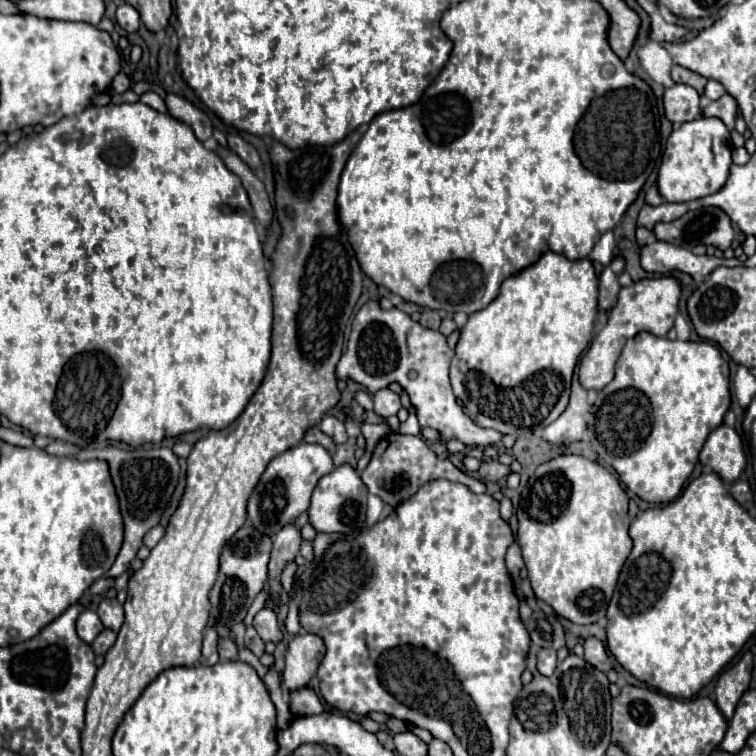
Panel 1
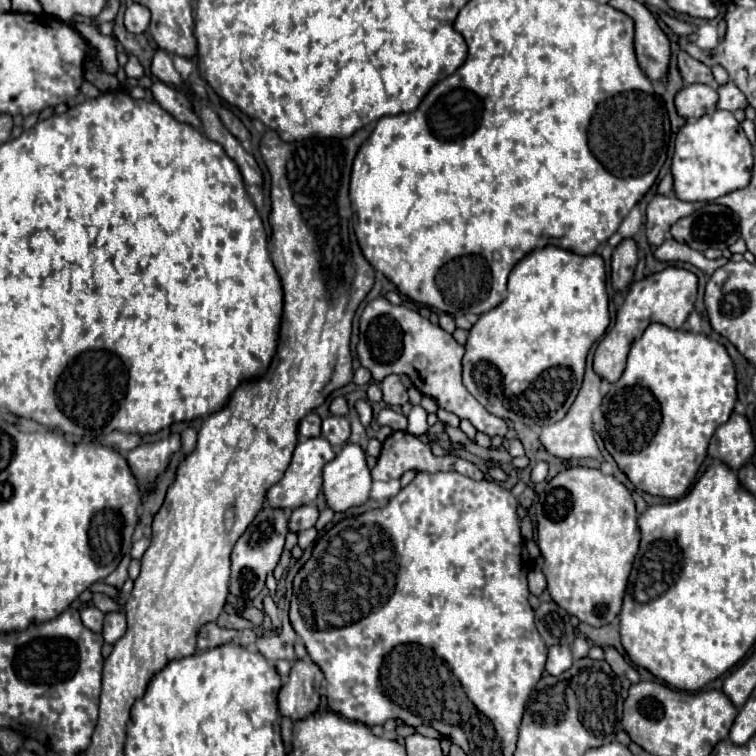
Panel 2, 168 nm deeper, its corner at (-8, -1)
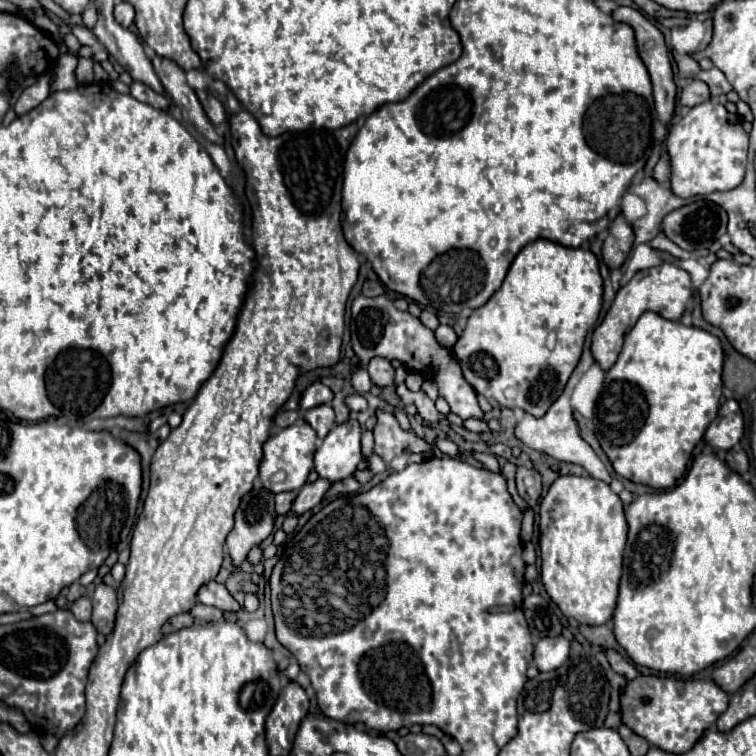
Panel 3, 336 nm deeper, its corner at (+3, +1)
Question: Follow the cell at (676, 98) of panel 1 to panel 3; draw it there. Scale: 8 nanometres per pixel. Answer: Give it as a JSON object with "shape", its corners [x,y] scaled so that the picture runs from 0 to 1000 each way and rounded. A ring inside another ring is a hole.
{"shape":[[[913,106],[902,116],[899,130],[897,130],[899,140],[910,140],[910,143],[915,143],[915,140],[921,140],[926,135],[934,135],[934,132],[939,132],[939,122],[937,122],[937,114],[931,108],[926,108],[926,106]]]}

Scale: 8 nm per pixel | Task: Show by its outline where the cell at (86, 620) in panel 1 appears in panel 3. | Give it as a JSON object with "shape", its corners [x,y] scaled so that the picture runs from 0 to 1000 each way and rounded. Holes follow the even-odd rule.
{"shape":[[[108,788],[108,791],[103,791],[103,794],[93,802],[93,807],[95,807],[95,812],[98,812],[101,820],[116,823],[116,820],[119,820],[119,812],[122,812],[122,796],[119,796],[116,788]]]}

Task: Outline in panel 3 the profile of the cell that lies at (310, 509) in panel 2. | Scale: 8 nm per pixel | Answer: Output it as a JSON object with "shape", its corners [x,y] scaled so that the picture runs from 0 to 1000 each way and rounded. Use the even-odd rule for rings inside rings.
{"shape":[[[421,632],[418,638],[407,638],[407,640],[402,640],[399,643],[399,648],[394,651],[394,656],[392,656],[392,661],[386,664],[386,680],[392,680],[392,683],[399,683],[402,677],[407,677],[407,675],[413,675],[423,661],[426,661],[426,656],[429,656],[429,651],[437,646],[437,640],[431,638],[431,635],[426,635],[426,632]]]}

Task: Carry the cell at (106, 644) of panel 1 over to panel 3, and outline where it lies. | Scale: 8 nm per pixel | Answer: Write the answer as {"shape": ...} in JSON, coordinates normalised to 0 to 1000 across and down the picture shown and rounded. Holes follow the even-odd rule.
{"shape":[[[140,772],[127,775],[127,783],[122,788],[122,799],[124,799],[122,825],[130,839],[143,841],[151,833],[151,823],[153,823],[153,804],[156,804],[153,780]]]}

